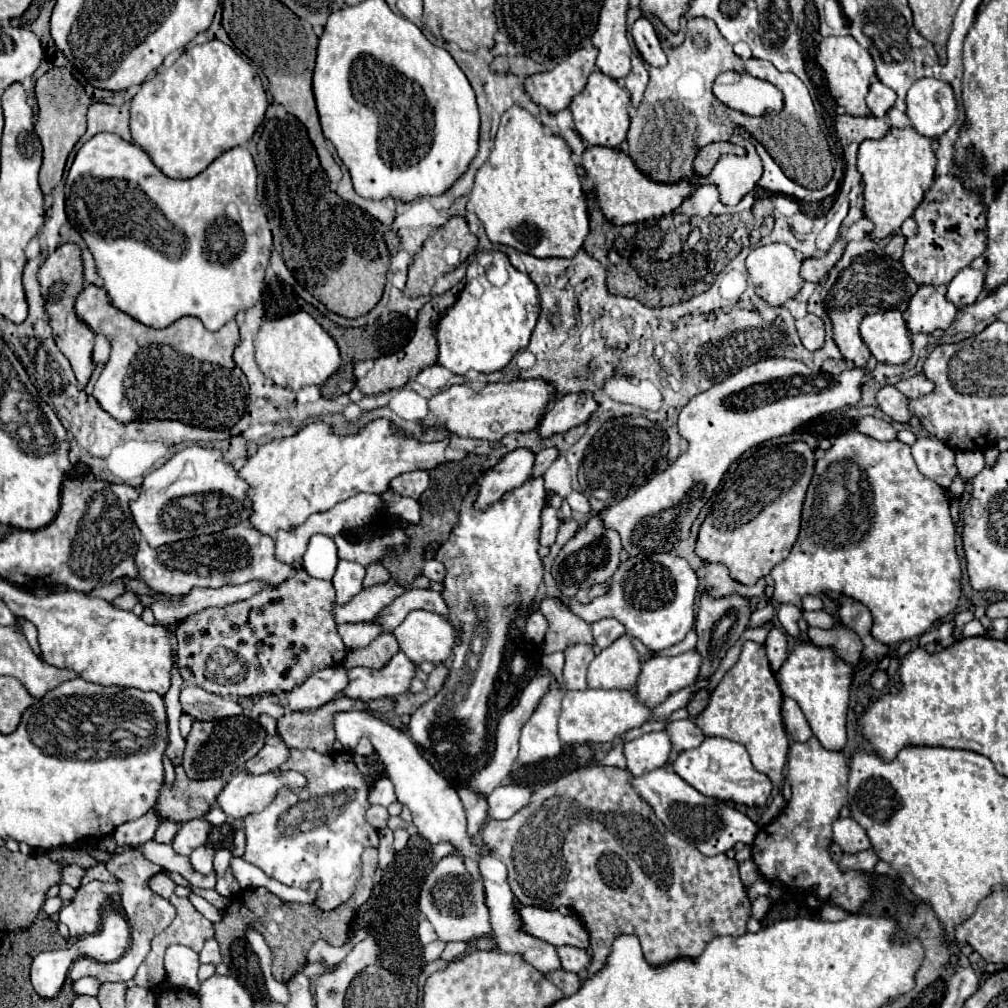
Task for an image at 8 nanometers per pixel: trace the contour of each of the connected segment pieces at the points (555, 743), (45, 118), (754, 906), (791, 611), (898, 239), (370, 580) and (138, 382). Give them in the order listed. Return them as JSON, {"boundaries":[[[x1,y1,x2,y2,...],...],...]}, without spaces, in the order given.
{"boundaries":[[[551,691,551,695,539,703,539,711,535,711,535,715,531,715,531,719,523,725,517,757,519,765,537,765,561,753,561,741,557,733,561,699,563,691]],[[49,69,43,77,39,77,35,85,35,95,39,103,35,133,43,145,43,165,39,173,39,185,41,185,41,191,47,195,61,181,65,161,71,149,75,147,75,143,85,133,85,115,93,99,87,97,85,89,73,79,73,75,67,69]],[[757,897,757,899,753,899,753,903,751,903,751,915,755,919,763,919,767,909,769,909,769,905,771,905,769,897]],[[783,605,783,607,777,609,779,627,781,627,787,635,791,635,791,637,795,637,795,639,799,639,799,635,801,635,801,629,799,629,799,625,797,625,799,619,801,619,801,611,799,611,797,607]],[[897,233,897,235,893,235,893,239,887,243,885,251,887,251,887,255,889,255,891,259,901,259,901,255,903,255,903,245,905,245,905,235]],[[373,563,367,567,367,575,365,575,365,581,363,581,363,587,371,587,371,585,379,585,379,583,387,583,391,577,389,577,389,571,381,565,381,563]],[[95,285,79,293,75,313,93,333,107,337,111,343,111,355,95,383,93,397,119,423,169,419,221,431,243,417,249,383,231,357,239,343,235,321,215,333,207,331,195,317,183,317,167,329,153,329,117,311,105,289]]]}

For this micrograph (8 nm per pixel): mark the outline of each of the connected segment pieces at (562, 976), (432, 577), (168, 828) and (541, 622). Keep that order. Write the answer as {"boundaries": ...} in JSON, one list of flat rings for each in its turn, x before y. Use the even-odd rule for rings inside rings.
{"boundaries":[[[559,969,559,971,555,971,555,973,551,973,551,977,549,977,567,997,569,995,575,995,577,991,579,991,579,977,575,975,575,973,567,973,567,971,563,971,563,969]],[[437,559,425,561,423,575,425,575,429,581,437,581,437,583,441,583,441,581,445,579,445,567,443,567,443,565,441,565]],[[163,819,157,833,155,833,155,841,157,843,171,843,173,837,177,835,179,831,179,823,177,821,171,821,171,819]],[[539,611,531,613,527,617,527,636,524,637,530,641,535,639,535,643,541,643,545,631,547,631,547,619]]]}

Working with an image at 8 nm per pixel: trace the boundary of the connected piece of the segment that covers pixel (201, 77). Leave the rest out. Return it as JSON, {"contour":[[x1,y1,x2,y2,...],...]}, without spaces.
{"contour":[[219,39,183,51,163,73,149,77,131,99,131,137,167,177,191,179,221,153,245,145,267,109,267,97,249,61]]}

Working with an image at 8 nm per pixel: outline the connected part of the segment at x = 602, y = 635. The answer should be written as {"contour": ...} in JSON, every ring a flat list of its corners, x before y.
{"contour":[[601,619,599,623,593,623,591,627,593,627,593,639,601,649,609,647,615,639,625,635,625,627,617,619]]}

